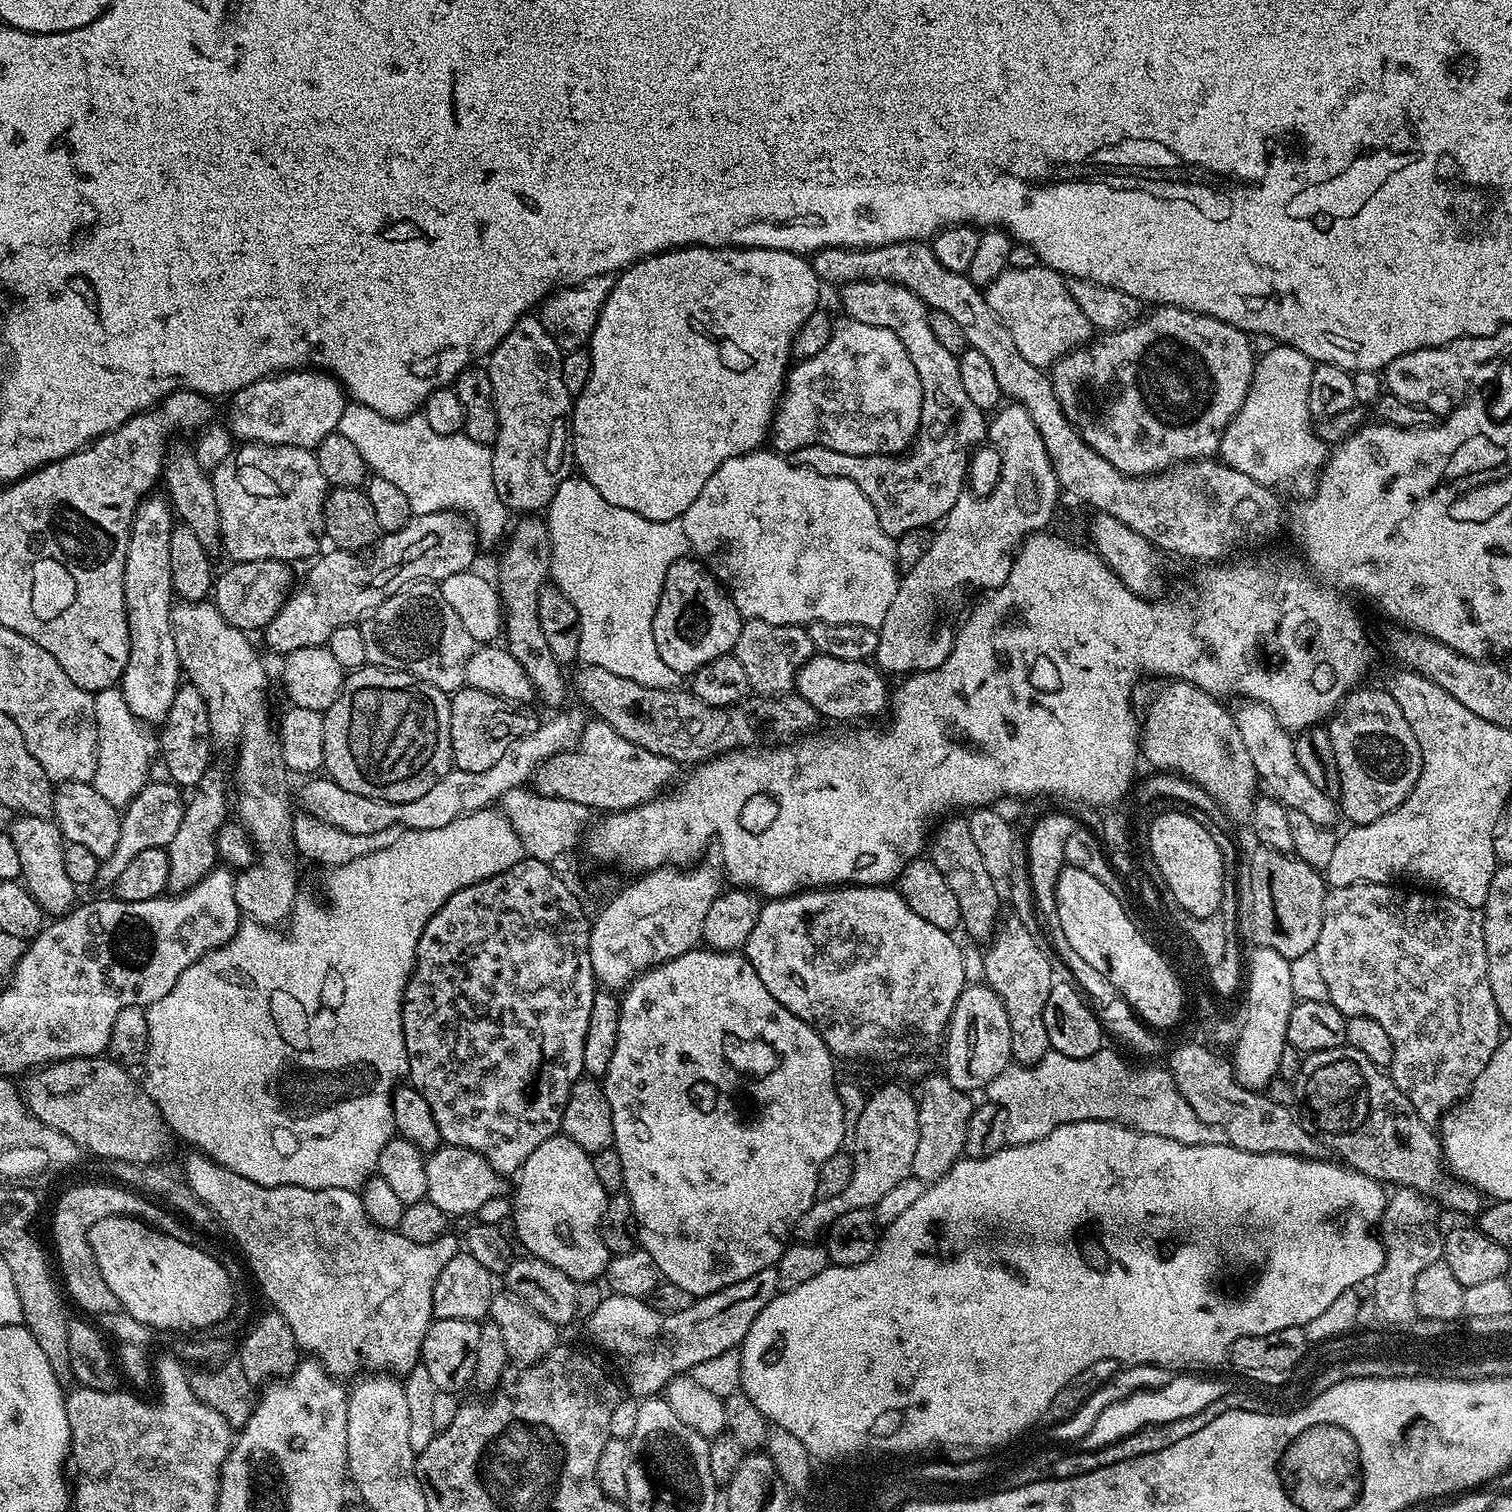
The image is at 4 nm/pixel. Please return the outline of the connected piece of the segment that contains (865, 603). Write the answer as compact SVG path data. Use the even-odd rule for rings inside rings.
M757 450L747 452L744 456L731 456L723 460L719 466L712 469L706 486L702 486L702 494L690 502L690 506L682 517L684 533L688 539L688 547L703 563L709 572L724 585L732 601L736 603L741 617L750 620L761 620L771 624L799 624L807 626L814 621L830 624L857 624L879 629L886 618L886 610L890 610L890 602L894 602L894 594L900 589L901 573L896 563L896 540L887 536L878 522L878 514L862 494L862 490L854 482L837 476L823 476L812 471L811 468L802 468L793 464L791 459L777 454L775 451Z

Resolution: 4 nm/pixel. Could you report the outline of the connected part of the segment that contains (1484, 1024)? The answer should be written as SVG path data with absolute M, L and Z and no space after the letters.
M1361 882L1341 888L1329 887L1324 898L1324 917L1320 922L1318 942L1314 951L1318 958L1318 967L1322 969L1322 978L1326 982L1328 1003L1337 1008L1346 1018L1350 1016L1374 1018L1374 1022L1378 1022L1378 1026L1382 1026L1382 1030L1386 1030L1386 1034L1390 1034L1392 1039L1392 1062L1390 1065L1392 1081L1398 1086L1398 1090L1402 1090L1402 1094L1406 1094L1406 1098L1410 1098L1414 1110L1418 1110L1420 1117L1426 1122L1433 1122L1432 1120L1438 1119L1441 1115L1440 1120L1457 1101L1468 1095L1468 1089L1478 1078L1478 1074L1484 1069L1496 1047L1500 1045L1502 1021L1488 981L1483 915L1470 905L1452 900L1443 894L1433 894L1428 890L1407 892L1406 889L1400 887L1404 886L1371 882Z

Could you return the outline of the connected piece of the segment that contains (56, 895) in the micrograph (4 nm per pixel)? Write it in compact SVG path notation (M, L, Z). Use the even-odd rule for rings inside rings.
M20 814L15 819L16 821L13 822L12 829L10 829L10 835L18 850L18 859L22 861L20 875L24 887L43 906L45 913L59 918L71 912L77 903L78 888L77 885L70 882L70 878L66 878L66 869L62 866L62 854L66 841L64 835L60 833L59 824L55 819L43 816Z

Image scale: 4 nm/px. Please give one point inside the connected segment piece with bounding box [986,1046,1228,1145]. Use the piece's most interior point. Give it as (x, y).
(1037, 1098)

